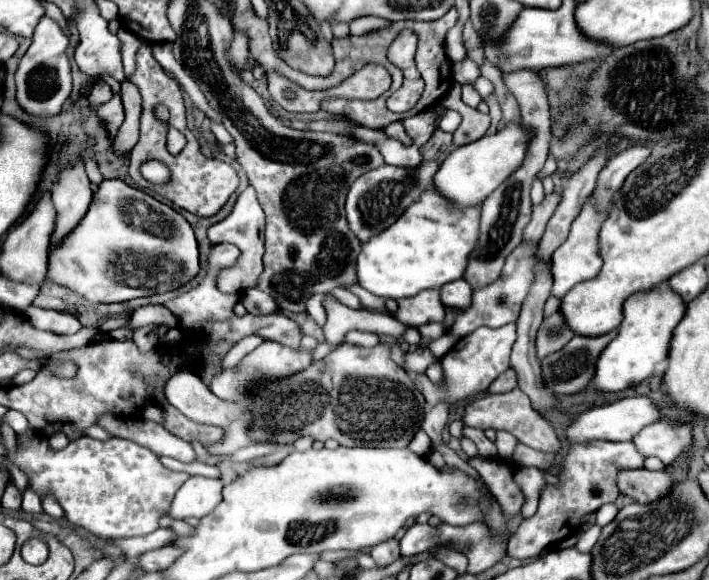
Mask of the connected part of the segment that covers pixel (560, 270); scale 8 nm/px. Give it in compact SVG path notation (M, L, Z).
M588 199L580 211L580 215L574 219L572 229L568 239L554 251L552 255L552 275L554 275L554 283L552 283L552 293L554 297L564 297L576 283L592 279L594 275L598 275L600 267L602 267L602 259L598 255L598 231L602 221L606 219L608 213L596 213L592 199Z

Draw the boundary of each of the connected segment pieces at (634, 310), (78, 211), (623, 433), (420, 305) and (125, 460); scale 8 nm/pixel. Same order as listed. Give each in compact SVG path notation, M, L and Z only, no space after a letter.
M668 283L630 295L624 303L624 319L616 329L616 337L610 341L610 345L606 345L606 351L598 355L592 389L600 393L616 393L628 387L636 387L638 383L648 379L656 365L666 359L672 331L684 317L684 311L684 301L674 291L670 291Z
M76 163L58 177L52 189L52 203L58 211L58 227L50 239L50 249L56 247L56 243L60 243L64 235L70 235L70 231L78 227L86 211L90 209L92 185L86 177L84 163Z
M628 397L620 399L610 405L588 409L586 413L580 413L572 419L572 423L566 427L566 439L570 445L586 445L592 441L630 441L642 427L654 423L658 419L658 409L648 397Z
M438 289L422 291L410 299L400 299L394 319L406 323L408 327L420 327L426 323L444 319L444 305L440 303Z
M34 435L22 445L16 443L12 459L26 473L28 487L32 491L36 491L40 497L52 495L64 509L68 523L72 523L74 527L82 527L88 533L98 537L134 537L158 529L158 517L168 513L174 493L190 477L188 473L174 473L164 469L158 457L150 453L146 447L140 447L138 443L132 443L128 439L118 439L118 437L112 437L108 441L78 437L70 441L66 449L54 451L46 437Z

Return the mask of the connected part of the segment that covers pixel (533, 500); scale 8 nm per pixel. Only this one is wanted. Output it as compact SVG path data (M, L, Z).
M520 467L518 473L516 473L516 481L518 481L518 487L524 493L524 505L520 509L520 515L532 517L536 513L536 507L538 507L540 489L544 485L542 471L536 469L536 467Z

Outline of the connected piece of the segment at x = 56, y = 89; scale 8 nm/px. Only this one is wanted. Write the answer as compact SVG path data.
M42 17L34 37L32 45L22 57L18 71L16 71L16 99L22 109L34 115L56 115L62 107L62 103L68 99L72 89L70 79L70 63L66 57L68 37L60 33L60 27L50 17Z

